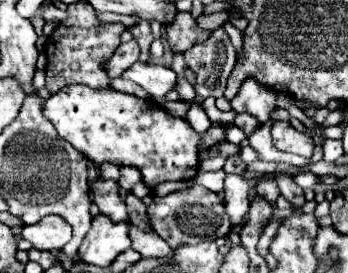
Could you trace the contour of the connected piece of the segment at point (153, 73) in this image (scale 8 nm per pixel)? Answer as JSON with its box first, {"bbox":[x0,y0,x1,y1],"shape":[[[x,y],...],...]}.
{"bbox":[123,62,177,104],"shape":[[[135,62],[129,70],[123,72],[123,78],[143,86],[155,98],[157,104],[165,102],[165,94],[177,86],[177,74],[171,68],[155,64]]]}

